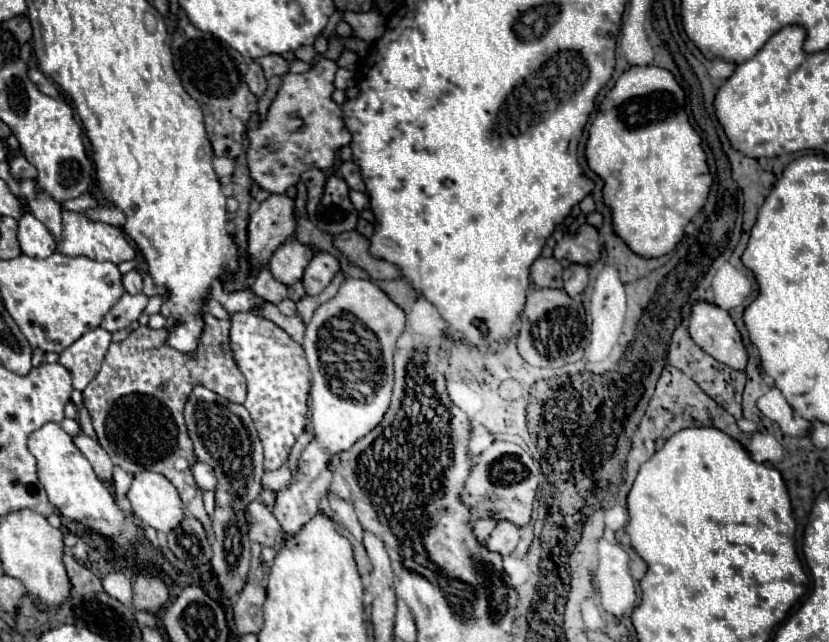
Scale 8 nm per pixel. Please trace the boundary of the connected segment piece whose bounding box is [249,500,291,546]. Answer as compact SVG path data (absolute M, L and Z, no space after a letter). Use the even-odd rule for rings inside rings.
M253 502L249 504L249 522L251 522L251 530L249 536L251 540L265 544L265 546L275 546L277 542L283 542L287 538L291 538L291 534L283 532L281 524L275 520L275 516L271 514L269 508L265 508L261 502Z

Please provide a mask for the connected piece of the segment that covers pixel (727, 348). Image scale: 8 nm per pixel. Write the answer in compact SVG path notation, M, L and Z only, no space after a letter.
M695 302L689 324L691 338L709 356L735 370L745 370L749 354L729 312L709 302Z

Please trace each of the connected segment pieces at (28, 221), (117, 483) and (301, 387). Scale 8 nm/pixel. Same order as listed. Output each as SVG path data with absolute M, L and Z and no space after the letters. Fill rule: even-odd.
M29 212L19 220L19 244L23 254L33 258L47 258L57 250L53 234Z
M115 466L113 481L113 486L116 488L114 489L115 495L117 496L116 499L118 501L127 500L126 496L132 482L131 476L119 466Z
M255 312L231 314L231 350L235 364L247 380L247 400L243 406L249 410L261 438L265 470L279 470L285 466L289 450L307 426L307 398L313 376L305 352L285 330Z

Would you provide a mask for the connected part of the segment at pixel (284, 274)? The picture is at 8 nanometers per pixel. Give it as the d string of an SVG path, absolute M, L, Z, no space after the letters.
M287 240L285 244L281 244L269 262L269 270L271 274L283 282L283 284L295 284L303 278L303 270L309 264L307 254L305 254L305 246L299 240Z

